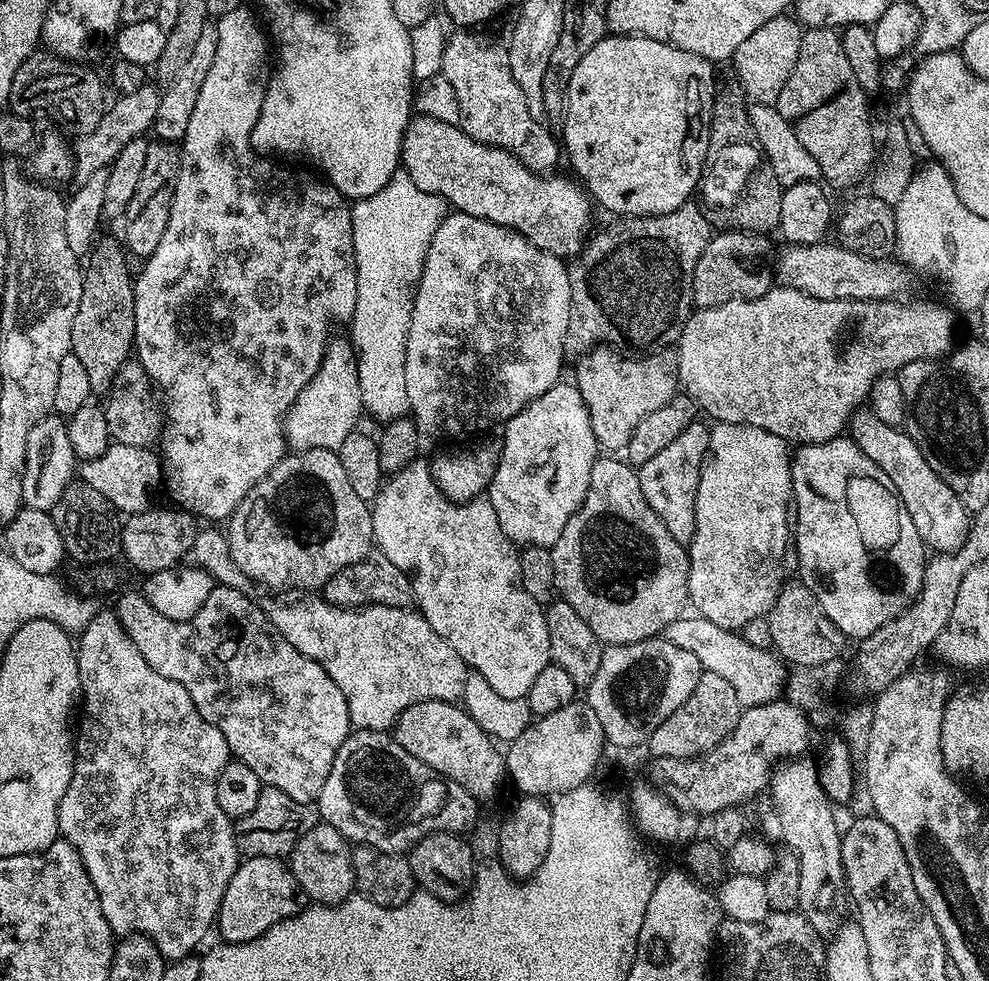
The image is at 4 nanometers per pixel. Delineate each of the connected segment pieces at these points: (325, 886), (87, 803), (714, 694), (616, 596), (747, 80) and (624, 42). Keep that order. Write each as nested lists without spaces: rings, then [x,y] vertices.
[[[326,823],[316,824],[292,847],[290,867],[294,878],[300,883],[301,893],[308,896],[309,901],[316,904],[331,904],[333,906],[347,900],[356,888],[356,871],[352,865],[352,848],[334,826]]]
[[[97,611],[83,632],[79,633],[78,643],[75,645],[76,661],[80,671],[79,695],[84,696],[84,717],[78,720],[78,731],[74,736],[76,745],[76,761],[70,778],[70,786],[66,786],[66,794],[60,799],[58,806],[59,835],[69,840],[78,850],[86,870],[90,874],[90,882],[94,882],[94,890],[98,890],[102,910],[106,914],[106,922],[110,922],[110,930],[117,937],[123,938],[133,934],[145,936],[158,946],[165,961],[181,960],[183,956],[193,955],[196,947],[204,940],[208,931],[213,931],[218,920],[220,900],[224,897],[226,886],[230,878],[234,878],[236,867],[241,862],[240,851],[236,845],[236,830],[233,821],[226,814],[222,814],[222,806],[216,801],[216,783],[218,774],[228,765],[230,753],[226,738],[222,738],[222,730],[218,730],[210,722],[198,714],[190,694],[178,682],[158,674],[146,658],[134,646],[134,642],[125,634],[120,625],[119,615],[115,611]]]
[[[701,671],[698,678],[698,686],[694,686],[694,694],[658,726],[646,741],[646,748],[649,748],[651,755],[673,756],[676,759],[690,759],[693,756],[700,756],[703,752],[709,751],[712,747],[718,746],[731,731],[739,720],[742,707],[738,697],[734,694],[733,687],[719,674]]]
[[[604,454],[594,462],[594,466],[590,470],[590,486],[586,490],[586,498],[582,502],[582,506],[578,506],[578,510],[570,518],[570,522],[566,522],[566,530],[562,530],[562,538],[558,538],[558,542],[551,547],[559,595],[566,602],[570,602],[570,606],[574,606],[574,610],[582,616],[586,626],[590,626],[590,630],[594,630],[594,634],[605,646],[610,644],[633,644],[634,642],[659,637],[664,628],[685,615],[684,604],[686,608],[689,603],[687,547],[674,540],[673,535],[670,534],[669,530],[666,530],[666,526],[662,526],[662,518],[658,518],[658,514],[654,514],[654,510],[650,508],[650,503],[646,502],[646,494],[642,494],[639,485],[637,469],[629,464],[627,459],[615,460],[612,456],[615,455]]]
[[[788,14],[770,18],[770,22],[758,26],[758,30],[754,30],[754,34],[750,34],[750,38],[738,46],[730,64],[736,67],[734,78],[752,104],[775,105],[778,94],[782,94],[782,86],[786,86],[786,78],[790,78],[798,62],[801,46],[802,25]]]
[[[605,35],[584,55],[582,62],[574,66],[574,74],[570,74],[570,82],[564,102],[564,140],[562,136],[562,148],[566,153],[566,160],[572,163],[575,179],[586,189],[589,197],[597,205],[601,204],[608,212],[617,212],[617,217],[626,216],[657,216],[658,214],[670,214],[689,203],[697,191],[702,166],[706,158],[708,140],[710,134],[710,122],[712,121],[712,102],[714,99],[714,83],[712,84],[713,65],[700,56],[690,54],[673,44],[658,42],[649,36],[618,36]]]

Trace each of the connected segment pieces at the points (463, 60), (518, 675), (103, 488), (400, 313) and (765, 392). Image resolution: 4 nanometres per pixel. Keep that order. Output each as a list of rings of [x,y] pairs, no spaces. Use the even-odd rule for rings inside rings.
[[[456,30],[448,37],[442,50],[440,75],[454,86],[460,111],[459,125],[470,138],[492,148],[501,148],[518,157],[522,163],[537,174],[548,174],[559,160],[562,148],[552,137],[547,123],[535,120],[526,107],[526,98],[510,74],[510,58],[507,47],[483,44],[472,30]],[[552,168],[552,169],[551,169]]]
[[[417,458],[401,472],[391,473],[390,479],[371,501],[375,547],[379,555],[390,558],[398,570],[408,573],[414,604],[420,615],[430,622],[442,639],[458,650],[469,669],[490,682],[494,694],[502,694],[502,698],[525,699],[534,678],[538,678],[538,673],[552,658],[545,609],[522,590],[517,545],[502,530],[492,503],[487,498],[464,503],[449,500],[432,479],[431,467],[422,460]]]
[[[111,443],[102,454],[93,460],[83,461],[78,476],[83,483],[94,486],[102,498],[111,502],[120,514],[144,512],[153,503],[152,491],[162,484],[162,460],[151,447],[139,448],[125,444]]]
[[[397,170],[392,180],[378,194],[355,201],[351,205],[352,233],[354,234],[354,258],[356,259],[356,277],[358,278],[358,302],[354,302],[354,314],[350,321],[352,337],[350,343],[356,352],[358,386],[362,390],[363,411],[377,416],[380,422],[398,420],[409,415],[406,394],[406,338],[410,330],[412,317],[412,298],[414,295],[411,282],[419,281],[428,253],[434,230],[444,221],[450,208],[440,196],[426,190],[418,190],[407,172]]]
[[[773,286],[762,298],[753,300],[735,300],[722,306],[701,308],[687,317],[684,329],[680,332],[680,348],[675,349],[676,365],[680,375],[680,388],[696,401],[701,413],[709,412],[713,421],[722,424],[753,424],[770,434],[778,434],[782,439],[796,446],[817,444],[835,440],[840,432],[849,427],[854,413],[860,404],[869,399],[874,382],[882,375],[899,373],[900,369],[915,360],[939,360],[953,351],[956,340],[956,316],[944,304],[935,304],[932,300],[916,300],[913,304],[903,304],[903,299],[891,300],[823,300],[807,296],[797,288]]]

